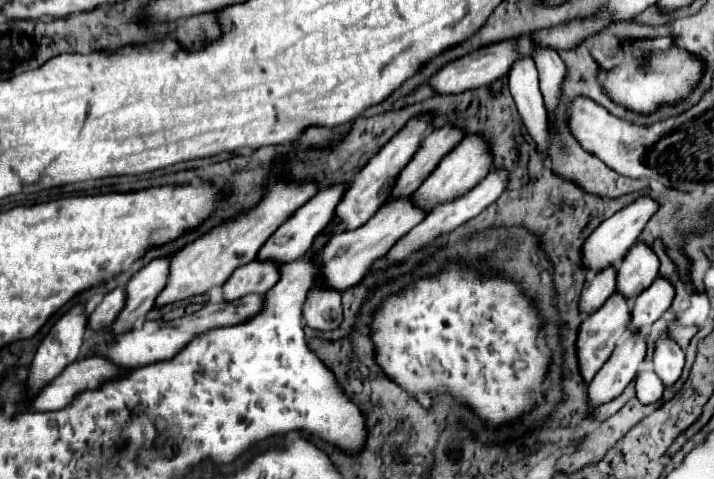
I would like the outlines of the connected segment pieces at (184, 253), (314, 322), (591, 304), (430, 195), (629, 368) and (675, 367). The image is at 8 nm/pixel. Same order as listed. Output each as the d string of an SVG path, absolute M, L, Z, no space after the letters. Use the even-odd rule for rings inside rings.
M283 180L271 182L263 202L255 210L239 214L235 220L213 228L209 234L185 246L171 258L167 284L155 298L155 308L163 308L167 304L205 294L213 286L223 286L223 282L233 274L235 268L249 264L251 260L257 258L259 248L269 240L269 236L279 228L279 224L287 220L287 216L291 216L297 208L301 208L311 196L315 196L315 192L317 192L315 182L303 184L285 184Z
M313 288L303 308L305 324L319 332L331 332L343 322L341 294L327 288Z
M613 266L595 274L595 278L591 278L589 284L581 292L581 298L579 298L581 316L589 316L589 314L597 312L605 304L605 300L613 294L613 286L615 286L615 268Z
M471 134L465 140L461 140L447 154L447 158L441 158L441 162L437 164L437 168L411 194L411 200L413 200L415 206L419 206L421 210L425 210L429 214L435 206L451 202L451 200L457 200L459 196L465 196L473 186L477 186L489 174L489 166L491 166L491 148L485 146L483 138L477 138L475 134Z
M629 334L623 344L619 344L605 366L595 374L587 388L589 406L597 408L621 396L625 386L635 380L639 364L645 358L645 336L643 334Z
M665 332L657 344L655 344L655 352L653 352L653 366L655 366L655 374L659 374L659 378L663 380L665 386L671 386L683 370L685 364L685 354L683 350L673 342L673 338Z

